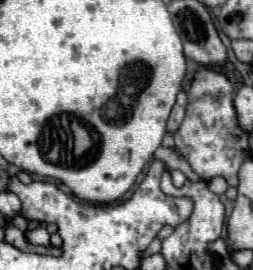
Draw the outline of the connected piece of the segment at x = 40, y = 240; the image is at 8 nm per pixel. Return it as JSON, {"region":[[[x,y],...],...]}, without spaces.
{"region":[[[35,227],[35,229],[27,229],[25,233],[25,239],[27,239],[27,243],[31,243],[31,245],[51,245],[49,243],[49,233],[47,233],[47,229],[45,227]]]}

